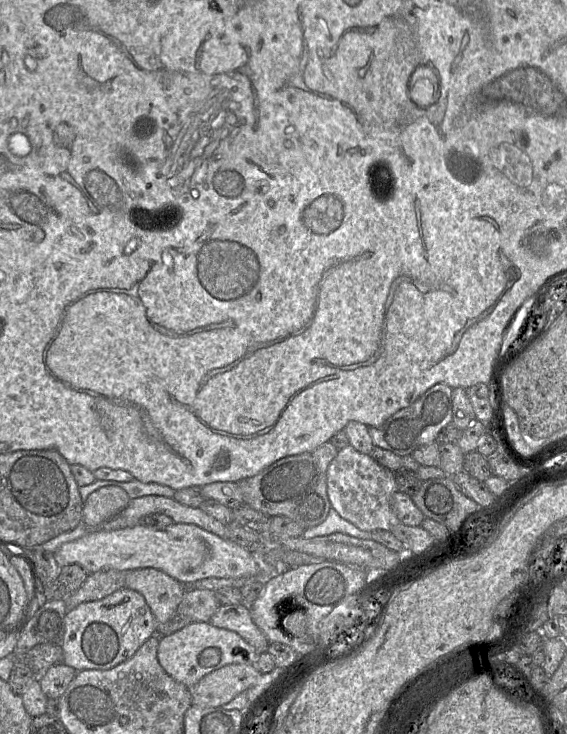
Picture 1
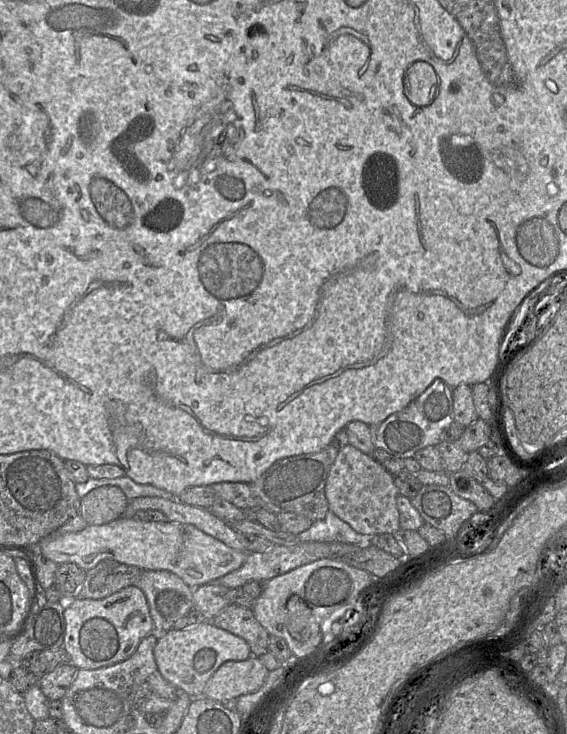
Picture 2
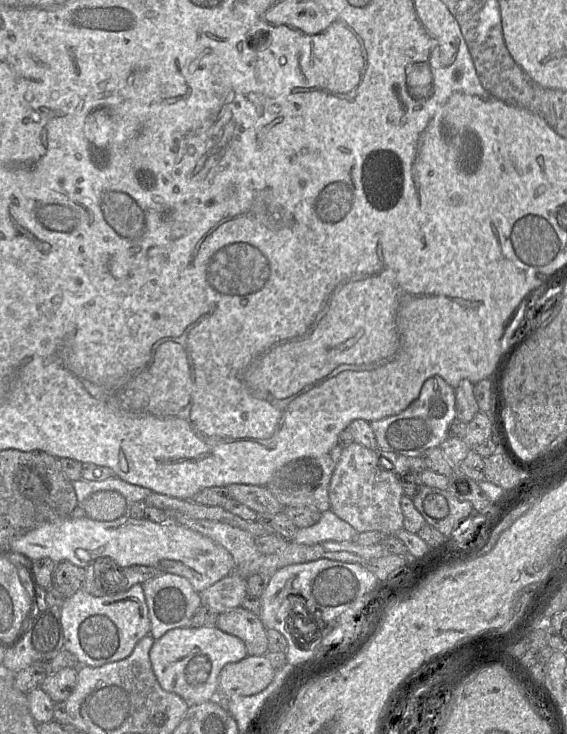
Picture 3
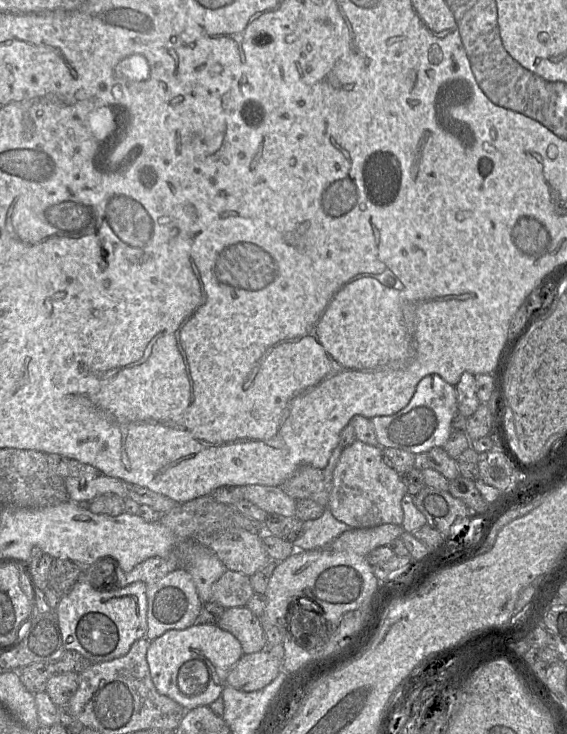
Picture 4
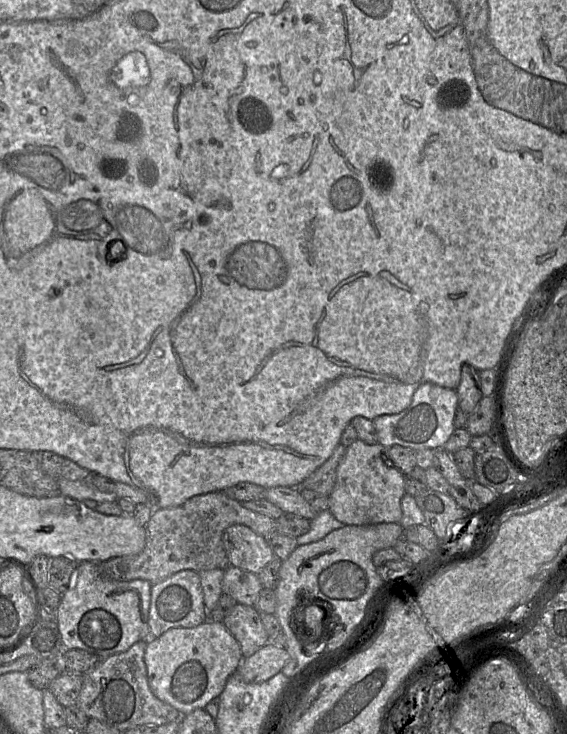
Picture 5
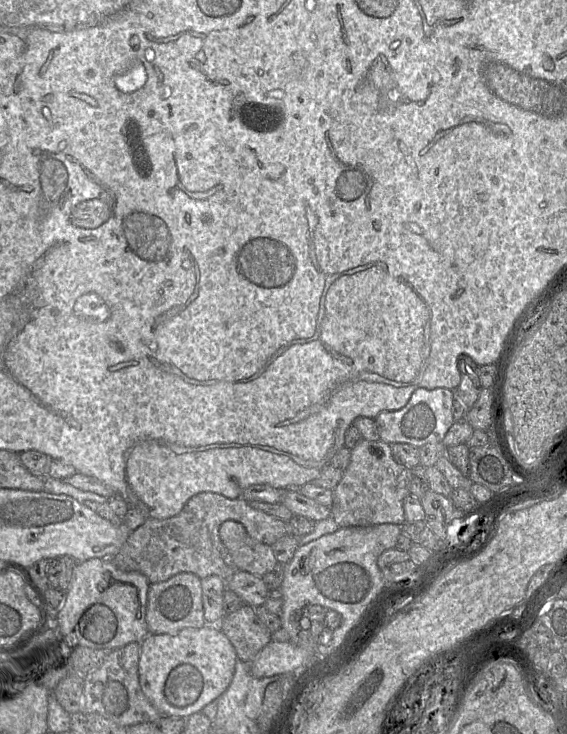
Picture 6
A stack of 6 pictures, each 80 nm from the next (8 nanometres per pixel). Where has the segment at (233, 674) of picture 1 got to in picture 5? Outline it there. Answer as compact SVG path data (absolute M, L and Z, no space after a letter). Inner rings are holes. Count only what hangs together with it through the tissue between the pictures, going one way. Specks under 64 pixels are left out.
M267 643L248 658L243 658L237 673L246 683L261 683L279 673L288 661L285 648Z

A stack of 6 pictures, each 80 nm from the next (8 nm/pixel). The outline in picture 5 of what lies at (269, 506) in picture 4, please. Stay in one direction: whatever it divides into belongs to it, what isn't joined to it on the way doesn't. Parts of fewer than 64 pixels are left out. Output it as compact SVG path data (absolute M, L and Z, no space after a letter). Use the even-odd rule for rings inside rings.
M266 488L264 499L279 507L285 514L294 514L308 520L313 519L317 514L302 497L300 488Z

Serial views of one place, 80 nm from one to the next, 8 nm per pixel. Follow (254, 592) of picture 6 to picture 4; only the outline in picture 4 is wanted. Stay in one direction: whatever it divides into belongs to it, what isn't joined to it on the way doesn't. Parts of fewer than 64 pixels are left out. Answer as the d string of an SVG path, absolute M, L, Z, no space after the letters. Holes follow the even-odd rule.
M227 569L213 584L211 601L217 602L228 609L246 606L253 594L249 576Z

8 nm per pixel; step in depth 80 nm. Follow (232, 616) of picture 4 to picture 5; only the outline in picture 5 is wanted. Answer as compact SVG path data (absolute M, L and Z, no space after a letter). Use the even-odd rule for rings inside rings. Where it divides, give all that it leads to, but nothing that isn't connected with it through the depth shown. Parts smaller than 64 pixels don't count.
M236 604L222 623L238 641L243 658L250 657L270 641L254 606Z

